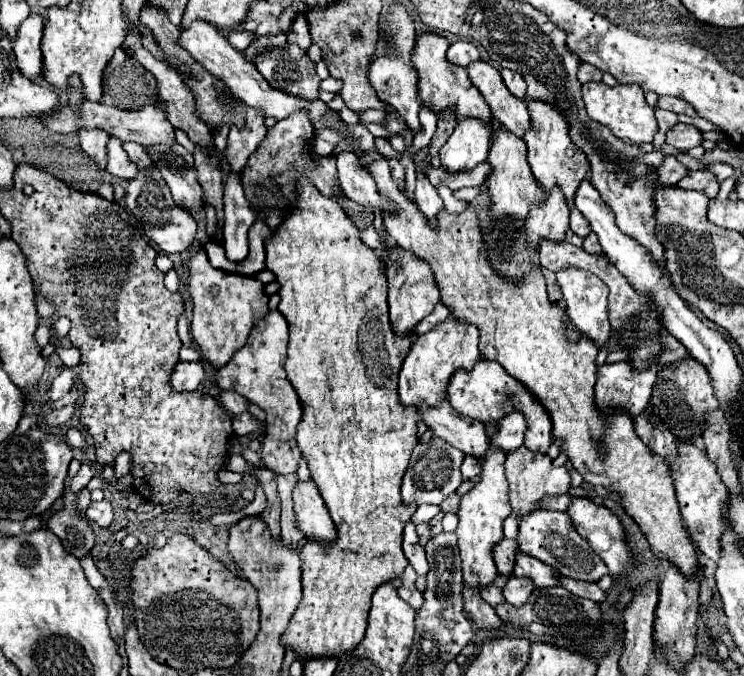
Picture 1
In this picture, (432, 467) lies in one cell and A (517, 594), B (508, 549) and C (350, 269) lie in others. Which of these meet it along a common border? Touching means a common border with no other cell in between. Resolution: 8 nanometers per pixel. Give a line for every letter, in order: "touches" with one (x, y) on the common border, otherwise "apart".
A: apart
B: apart
C: touches (402, 477)

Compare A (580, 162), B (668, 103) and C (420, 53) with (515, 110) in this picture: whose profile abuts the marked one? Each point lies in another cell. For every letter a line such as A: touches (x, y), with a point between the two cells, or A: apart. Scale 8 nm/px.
A: touches (530, 119)
B: apart
C: touches (481, 95)

